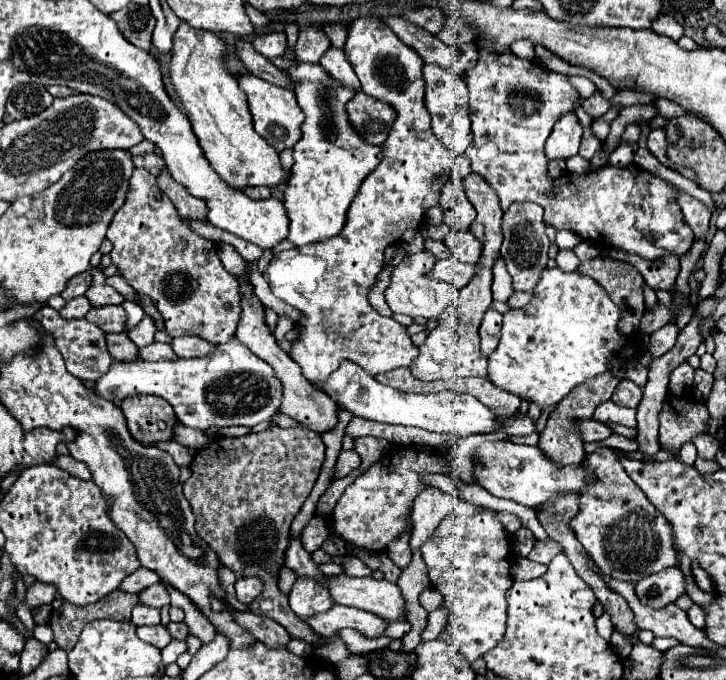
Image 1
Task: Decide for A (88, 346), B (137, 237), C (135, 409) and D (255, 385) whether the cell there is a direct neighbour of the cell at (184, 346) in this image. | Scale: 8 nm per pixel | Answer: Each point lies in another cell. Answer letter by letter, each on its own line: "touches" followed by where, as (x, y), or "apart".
A: apart
B: touches (197, 336)
C: apart
D: touches (197, 357)

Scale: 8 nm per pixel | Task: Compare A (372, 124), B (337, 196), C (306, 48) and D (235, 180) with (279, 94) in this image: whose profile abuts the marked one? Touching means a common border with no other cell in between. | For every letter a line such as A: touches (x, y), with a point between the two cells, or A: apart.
A: apart
B: touches (303, 114)
C: apart
D: touches (252, 118)

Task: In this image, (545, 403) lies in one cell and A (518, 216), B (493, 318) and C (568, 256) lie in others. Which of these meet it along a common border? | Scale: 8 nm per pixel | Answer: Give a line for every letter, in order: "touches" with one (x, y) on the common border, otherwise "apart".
A: touches (538, 278)
B: touches (499, 337)
C: touches (565, 269)

